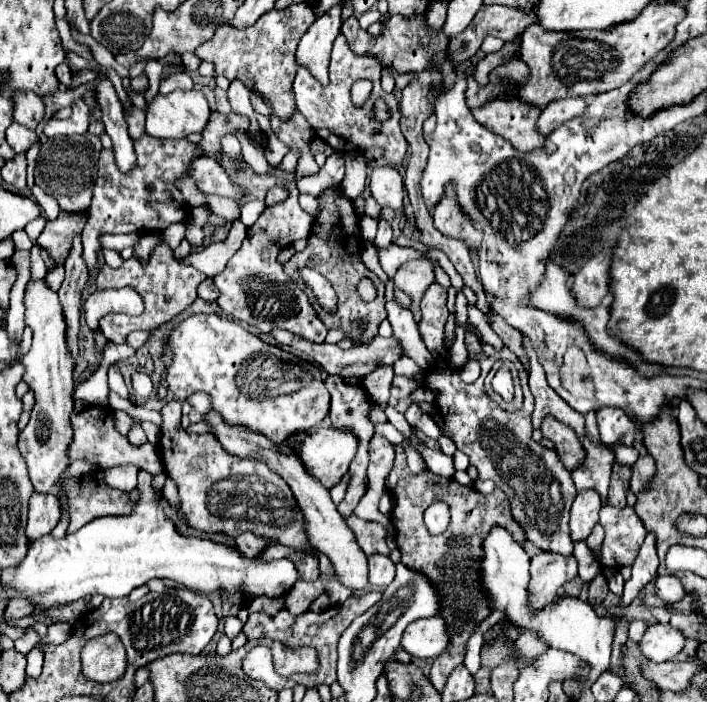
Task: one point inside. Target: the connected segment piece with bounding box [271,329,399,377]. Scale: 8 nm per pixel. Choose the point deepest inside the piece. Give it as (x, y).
(359, 360)

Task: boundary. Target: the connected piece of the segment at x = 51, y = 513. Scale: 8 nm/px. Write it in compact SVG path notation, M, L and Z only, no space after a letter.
M33 493L29 501L29 521L27 521L27 539L37 541L43 535L49 535L61 519L59 499L51 495Z

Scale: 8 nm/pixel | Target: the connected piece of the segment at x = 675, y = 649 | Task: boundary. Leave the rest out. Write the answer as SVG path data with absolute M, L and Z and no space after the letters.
M655 623L651 625L641 641L641 651L649 661L663 663L671 661L677 653L681 653L685 647L685 635L681 629L671 627L669 623Z

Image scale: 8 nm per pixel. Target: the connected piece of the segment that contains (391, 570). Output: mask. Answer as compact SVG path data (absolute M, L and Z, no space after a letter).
M371 555L369 557L369 583L373 587L387 587L395 579L395 565L389 557Z

